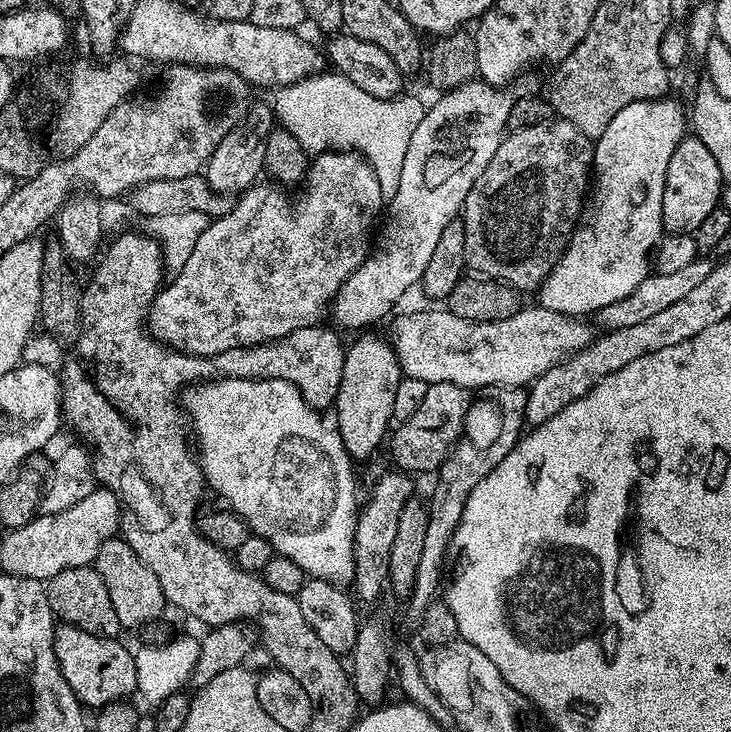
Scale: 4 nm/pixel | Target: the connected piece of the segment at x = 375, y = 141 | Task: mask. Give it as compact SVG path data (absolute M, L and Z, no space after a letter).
M325 70L315 76L308 76L284 88L275 89L274 116L279 127L285 128L310 154L319 154L329 150L347 150L356 152L367 160L368 165L378 174L378 186L382 186L382 194L392 197L398 190L398 174L402 174L402 162L406 159L406 149L410 146L410 138L414 138L414 130L418 130L418 122L422 122L426 111L425 101L415 100L407 94L394 100L374 98L374 94L366 94L359 86L354 86L346 77L335 70Z

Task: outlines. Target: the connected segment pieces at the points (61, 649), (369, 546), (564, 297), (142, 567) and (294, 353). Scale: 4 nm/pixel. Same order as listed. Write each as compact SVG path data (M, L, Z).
M61 623L54 634L54 654L58 658L58 666L62 670L62 678L70 682L70 690L88 710L99 710L108 704L124 702L128 695L136 692L136 658L133 649L119 644L119 639L111 636L95 636L73 624Z
M391 470L372 488L372 497L359 509L354 538L354 588L357 588L368 600L376 600L380 591L388 584L390 570L390 549L398 530L398 518L408 500L413 499L411 475L399 470Z
M668 99L622 106L610 126L595 137L594 179L582 208L584 216L582 212L554 270L540 283L539 307L563 316L588 318L602 306L626 298L650 275L650 255L665 235L662 190L666 166L686 135L685 109L675 99Z
M113 538L105 542L102 550L98 550L94 567L102 582L106 582L106 594L110 594L110 602L114 602L114 614L118 614L121 629L140 628L158 619L160 611L166 608L162 586L158 586L154 570L130 550L127 540Z
M311 324L310 327L294 330L289 336L273 343L239 349L234 356L240 367L237 368L239 375L262 380L289 380L296 385L296 389L311 408L331 409L335 405L338 386L342 382L346 344L345 341L340 341L339 331L324 327Z

